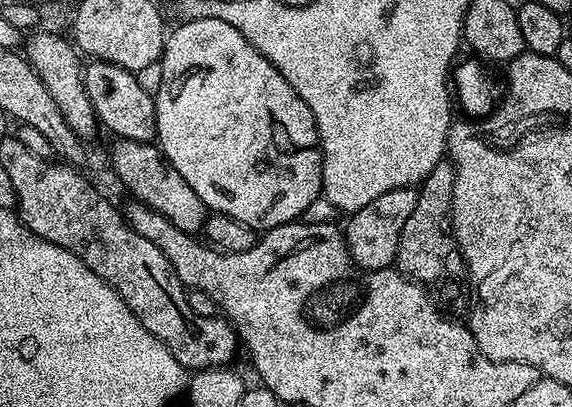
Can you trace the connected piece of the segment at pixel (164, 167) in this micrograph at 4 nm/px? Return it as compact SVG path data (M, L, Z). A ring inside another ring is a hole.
M120 139L114 140L112 143L114 145L113 150L109 153L109 161L113 164L113 173L131 193L129 195L132 198L140 201L148 209L154 209L171 223L175 223L175 227L179 227L179 231L190 235L197 235L204 230L205 218L207 216L205 205L199 199L199 195L195 195L195 191L191 191L191 183L187 183L183 179L183 175L179 175L179 171L175 171L173 164L168 161L156 144L148 141L123 141Z

